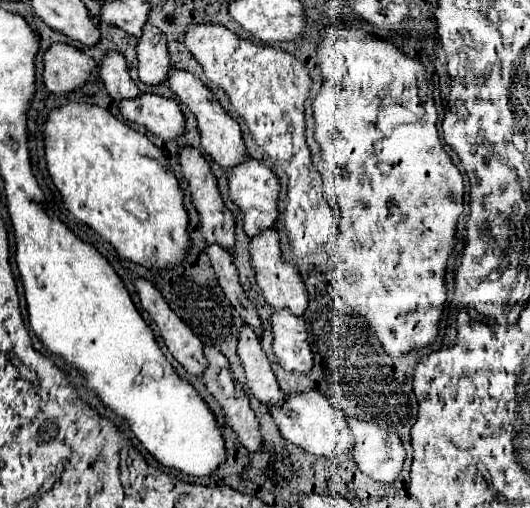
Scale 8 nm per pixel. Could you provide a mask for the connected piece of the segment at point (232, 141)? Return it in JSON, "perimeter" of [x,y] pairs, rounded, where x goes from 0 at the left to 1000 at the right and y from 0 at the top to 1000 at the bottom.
{"perimeter":[[[323,134],[319,146],[319,173],[338,189],[338,197],[368,224],[375,268],[379,268],[379,291],[425,335],[436,327],[447,327],[466,311],[466,295],[458,287],[451,244],[417,213],[417,205],[406,197],[402,181],[360,142],[345,142],[338,134]]]}

